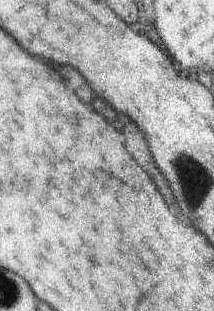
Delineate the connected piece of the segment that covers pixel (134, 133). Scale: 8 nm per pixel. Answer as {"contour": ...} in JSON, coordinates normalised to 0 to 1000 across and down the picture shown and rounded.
{"contour":[[[603,392],[584,405],[584,431],[603,444],[593,469],[612,476],[612,495],[650,514],[650,527],[668,527],[668,540],[687,540],[687,553],[706,553],[706,566],[724,566],[724,579],[743,579],[743,605],[762,605],[762,617],[780,617],[780,643],[818,650],[818,624],[808,624],[799,585],[771,572],[771,559],[734,534],[734,514],[715,508],[715,489],[696,476],[696,457],[687,457],[678,431],[659,424],[659,412],[631,392]]]}

